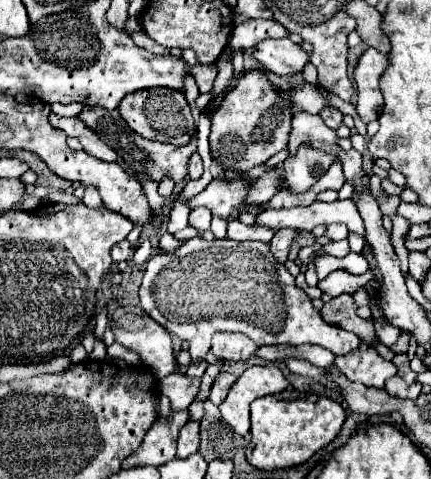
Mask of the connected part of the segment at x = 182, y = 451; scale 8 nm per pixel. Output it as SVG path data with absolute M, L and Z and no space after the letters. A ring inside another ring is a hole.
M189 421L177 439L177 457L179 459L187 459L189 455L197 453L199 449L199 423L197 421Z

